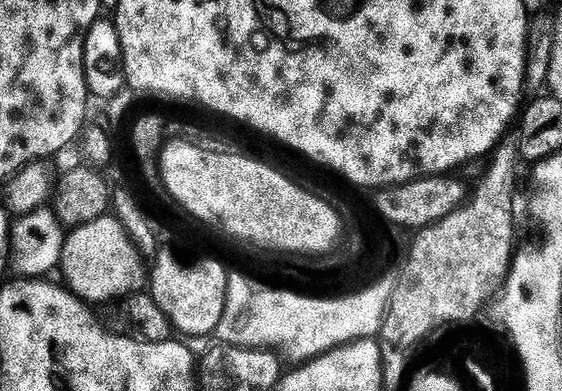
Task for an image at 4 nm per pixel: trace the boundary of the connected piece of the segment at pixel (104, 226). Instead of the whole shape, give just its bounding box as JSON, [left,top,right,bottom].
[59,214,146,304]

